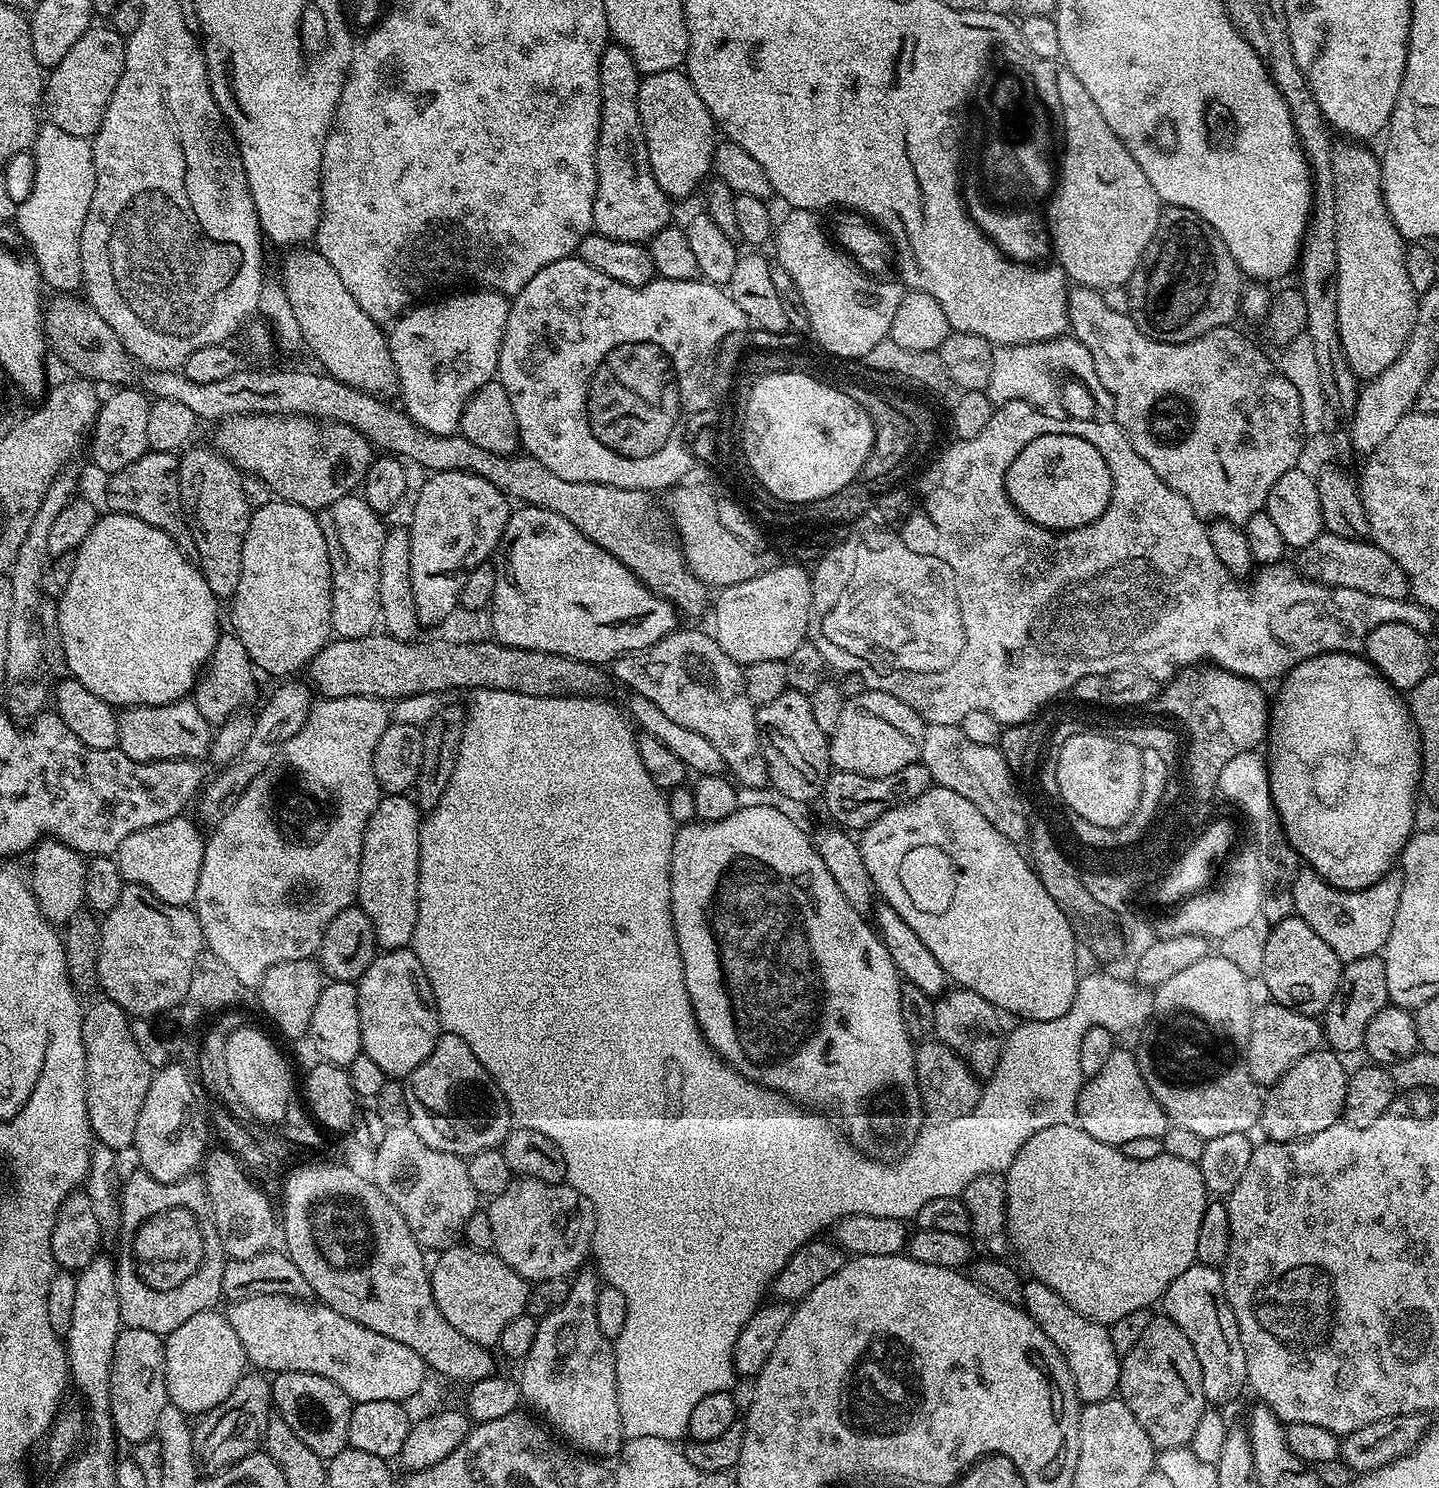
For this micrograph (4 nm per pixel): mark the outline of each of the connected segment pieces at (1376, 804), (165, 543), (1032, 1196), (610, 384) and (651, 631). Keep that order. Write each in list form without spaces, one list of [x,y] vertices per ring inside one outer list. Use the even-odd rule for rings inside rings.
[[[1325,652],[1323,656],[1315,656],[1293,668],[1287,676],[1283,677],[1280,686],[1280,693],[1277,694],[1276,700],[1274,696],[1270,704],[1266,759],[1270,794],[1284,832],[1301,857],[1328,883],[1333,884],[1336,888],[1349,890],[1369,888],[1371,884],[1381,880],[1386,873],[1393,871],[1400,853],[1406,846],[1408,837],[1414,831],[1412,819],[1416,816],[1416,792],[1418,796],[1418,789],[1422,784],[1422,761],[1420,759],[1420,734],[1416,731],[1412,714],[1408,710],[1407,703],[1402,699],[1401,693],[1393,688],[1380,675],[1379,670],[1369,664],[1367,659],[1360,654]]]
[[[108,512],[101,515],[96,525],[86,534],[86,538],[75,549],[76,561],[74,562],[74,574],[70,574],[70,582],[66,582],[66,590],[58,597],[60,609],[60,633],[62,634],[62,646],[66,650],[66,662],[69,673],[90,694],[98,694],[106,703],[117,709],[135,708],[137,704],[146,706],[158,706],[159,704],[173,704],[176,700],[183,700],[195,689],[196,678],[200,675],[204,663],[210,658],[218,638],[222,635],[220,628],[220,608],[218,598],[206,586],[206,578],[200,573],[199,567],[189,557],[183,556],[180,547],[173,542],[162,530],[150,526],[133,516]]]
[[[1075,1123],[1055,1124],[1046,1126],[1046,1130],[1038,1130],[1018,1150],[1014,1162],[1008,1167],[1004,1176],[1006,1182],[1006,1222],[1008,1223],[1008,1238],[1011,1247],[1016,1248],[1018,1255],[1024,1259],[1024,1264],[1029,1268],[1031,1275],[1041,1280],[1050,1290],[1054,1290],[1074,1310],[1083,1316],[1097,1320],[1099,1324],[1111,1325],[1118,1318],[1126,1318],[1126,1314],[1134,1314],[1134,1310],[1143,1308],[1151,1309],[1152,1303],[1159,1301],[1164,1292],[1172,1285],[1178,1274],[1185,1272],[1197,1263],[1196,1251],[1198,1250],[1198,1230],[1202,1227],[1202,1214],[1206,1210],[1210,1199],[1207,1186],[1204,1185],[1203,1176],[1199,1167],[1190,1162],[1182,1162],[1182,1158],[1159,1156],[1150,1158],[1146,1162],[1138,1162],[1134,1158],[1126,1158],[1119,1147],[1106,1142],[1098,1142],[1098,1138],[1090,1138],[1086,1130],[1082,1130]]]
[[[575,255],[566,257],[565,260],[554,262],[526,286],[511,301],[504,337],[500,347],[500,367],[498,379],[500,385],[510,394],[510,406],[516,411],[516,435],[523,451],[534,457],[542,466],[558,474],[558,478],[566,478],[570,482],[594,482],[595,484],[609,484],[630,490],[642,490],[653,494],[659,493],[662,472],[660,472],[660,446],[662,446],[662,416],[666,416],[668,400],[678,399],[678,378],[687,368],[693,368],[705,356],[708,348],[716,344],[724,332],[736,328],[741,324],[738,302],[728,295],[727,291],[719,284],[709,284],[703,278],[694,280],[662,280],[654,279],[646,286],[635,288],[626,286],[622,282],[614,282],[614,278],[606,278],[602,270],[594,270],[594,266],[586,266]]]
[[[531,506],[517,509],[509,515],[508,525],[504,527],[494,556],[496,581],[490,605],[491,635],[499,643],[604,666],[627,652],[643,652],[677,631],[676,607],[651,592],[625,564],[618,562],[618,558],[570,526],[562,514]]]

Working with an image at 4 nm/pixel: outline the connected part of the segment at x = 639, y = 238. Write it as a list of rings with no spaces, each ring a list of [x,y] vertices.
[[[609,43],[600,59],[600,133],[596,143],[596,197],[592,226],[606,238],[647,245],[648,241],[654,238],[654,234],[658,234],[658,230],[673,223],[674,204],[658,186],[650,166],[642,122],[638,114],[638,86],[641,79],[642,73],[636,68],[636,57],[624,45]]]

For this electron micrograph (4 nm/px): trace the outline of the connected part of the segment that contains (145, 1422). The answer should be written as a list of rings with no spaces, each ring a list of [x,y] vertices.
[[[121,1327],[118,1342],[114,1342],[114,1358],[110,1366],[110,1410],[117,1437],[129,1440],[132,1446],[155,1437],[158,1414],[169,1404],[166,1388],[165,1337],[150,1330]]]

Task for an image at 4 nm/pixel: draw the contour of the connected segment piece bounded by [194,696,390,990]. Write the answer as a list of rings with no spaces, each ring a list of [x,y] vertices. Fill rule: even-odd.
[[[351,696],[350,698],[334,698],[329,700],[327,698],[319,701],[321,704],[313,703],[308,713],[308,721],[302,726],[302,730],[298,730],[298,734],[294,734],[292,737],[282,745],[278,750],[278,754],[274,758],[274,762],[270,762],[270,766],[266,766],[266,770],[262,770],[262,774],[258,774],[254,778],[254,782],[250,782],[250,786],[246,786],[244,793],[238,798],[238,802],[234,802],[234,806],[229,812],[224,813],[223,818],[215,825],[216,828],[212,832],[212,837],[207,837],[204,846],[204,857],[202,858],[202,870],[198,874],[198,890],[196,891],[196,898],[194,901],[194,911],[198,922],[202,926],[202,934],[204,935],[204,943],[207,951],[213,952],[222,963],[225,964],[226,970],[233,975],[236,979],[237,985],[241,989],[252,988],[252,990],[259,989],[264,972],[270,970],[270,966],[278,966],[278,962],[294,962],[295,960],[306,960],[315,957],[320,950],[320,943],[324,937],[324,931],[326,926],[330,923],[334,917],[338,914],[342,914],[342,910],[353,907],[356,899],[356,887],[358,886],[358,870],[360,869],[360,859],[362,858],[362,842],[364,841],[364,831],[370,820],[370,814],[374,814],[374,810],[378,806],[378,802],[382,798],[382,789],[378,778],[374,774],[374,750],[378,746],[378,738],[382,738],[382,734],[390,723],[390,717],[386,709],[385,701],[375,700],[374,698],[366,698],[365,696]]]

